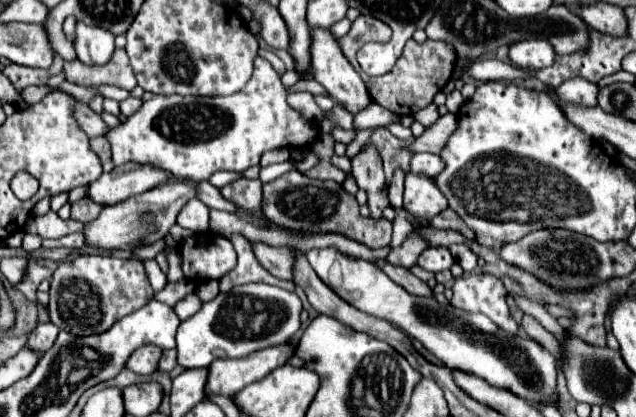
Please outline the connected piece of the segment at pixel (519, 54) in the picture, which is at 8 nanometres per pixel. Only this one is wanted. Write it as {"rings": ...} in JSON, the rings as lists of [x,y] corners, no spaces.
{"rings":[[[528,39],[528,41],[518,41],[510,47],[510,59],[522,69],[538,71],[552,65],[552,61],[556,59],[556,51],[548,41]]]}

